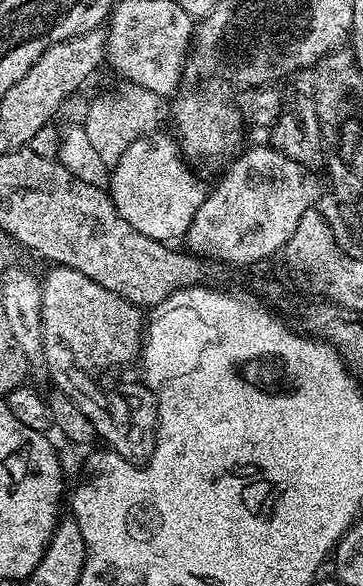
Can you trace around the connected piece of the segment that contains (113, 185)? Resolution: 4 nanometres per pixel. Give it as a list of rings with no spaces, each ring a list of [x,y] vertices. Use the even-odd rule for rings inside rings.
[[[158,133],[142,135],[128,146],[109,173],[108,193],[132,228],[168,244],[185,237],[210,188],[190,172],[191,167],[180,157],[177,141],[169,133]]]

